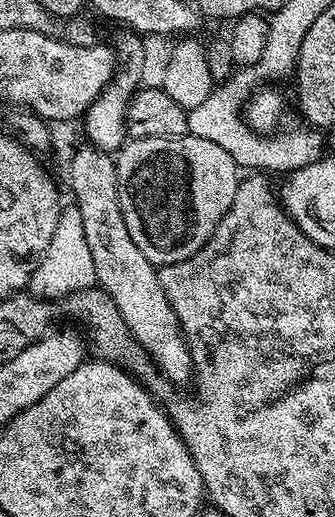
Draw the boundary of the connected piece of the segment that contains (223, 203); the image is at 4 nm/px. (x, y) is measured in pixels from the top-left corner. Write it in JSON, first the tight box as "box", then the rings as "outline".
{"box":[115,133,241,267],"outline":[[[188,133],[180,138],[131,138],[118,151],[115,167],[121,216],[125,216],[129,236],[133,236],[133,244],[137,244],[156,267],[177,264],[203,247],[209,236],[213,236],[217,224],[221,224],[221,216],[229,212],[241,177],[240,167],[225,148],[213,144],[213,140],[201,140]]]}

